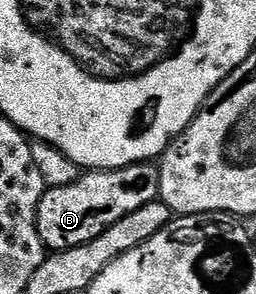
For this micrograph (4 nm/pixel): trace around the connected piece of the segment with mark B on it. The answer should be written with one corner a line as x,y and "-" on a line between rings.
136,162
118,170
90,170
82,173
75,184
48,187
39,202
37,227
45,246
53,252
75,248
95,240
123,216
131,216
143,204
158,201
161,193
161,171
156,165

